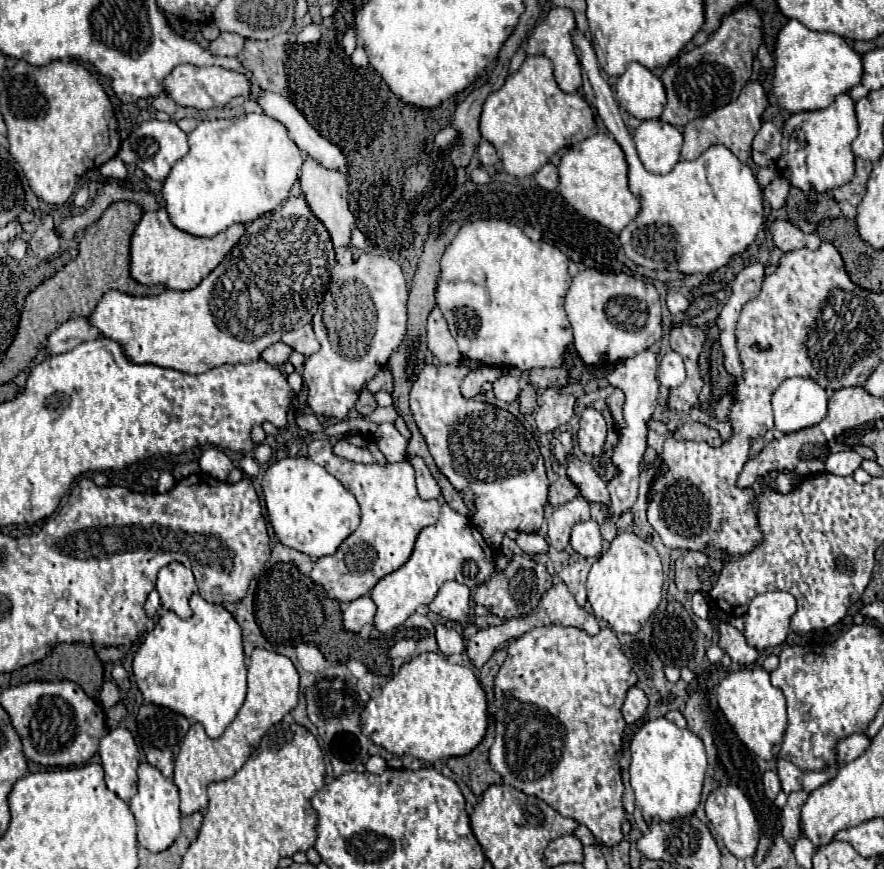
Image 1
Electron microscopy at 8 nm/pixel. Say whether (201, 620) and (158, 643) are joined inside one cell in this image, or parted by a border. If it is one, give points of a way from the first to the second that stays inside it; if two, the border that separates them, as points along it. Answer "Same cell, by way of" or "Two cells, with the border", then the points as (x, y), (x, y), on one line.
Same cell, by way of (181, 637)

